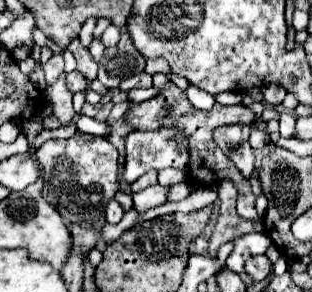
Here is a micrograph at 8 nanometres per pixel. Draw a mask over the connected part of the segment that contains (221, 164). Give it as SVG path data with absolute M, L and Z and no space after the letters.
M167 77L163 81L163 85L161 83L157 85L157 89L159 89L159 95L155 95L153 99L147 99L143 103L129 103L127 117L125 117L127 125L133 127L135 131L157 131L157 129L163 129L163 127L173 127L173 129L181 131L187 139L187 149L189 149L187 169L189 171L197 169L195 165L201 165L199 169L203 169L203 167L209 169L211 173L215 173L219 177L219 181L231 181L237 189L241 189L241 195L251 193L249 181L235 169L235 165L225 157L225 153L219 151L219 147L213 143L213 131L223 127L223 125L235 125L235 123L253 125L255 113L245 105L225 107L225 105L219 105L219 103L211 111L199 111L189 103L185 91L181 91L177 85L173 85Z

